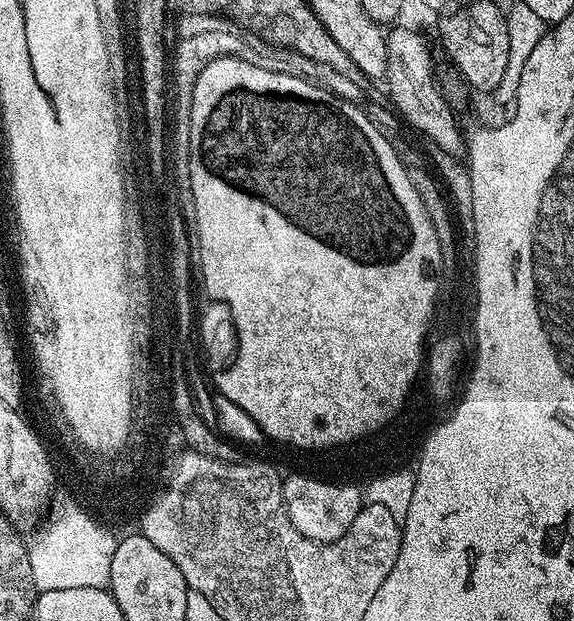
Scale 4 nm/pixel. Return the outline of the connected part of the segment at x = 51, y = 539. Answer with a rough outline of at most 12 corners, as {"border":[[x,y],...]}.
{"border":[[57,503],[28,544],[38,592],[108,588],[117,544]]}

